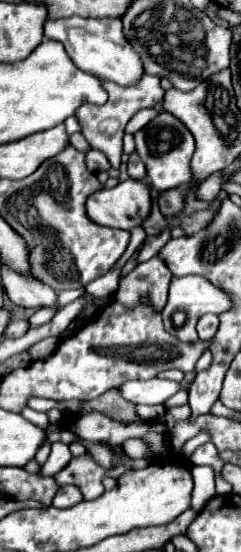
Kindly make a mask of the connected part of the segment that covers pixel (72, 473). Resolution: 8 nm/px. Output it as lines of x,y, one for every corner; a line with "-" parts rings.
89,454
81,456
81,458
73,458
59,474
55,474
55,480
59,486
65,484
73,484
81,490
85,500
95,500
101,496
101,478
103,476
113,476
117,478
119,474
123,474
129,468
113,468
113,470
103,470
101,466
97,466

